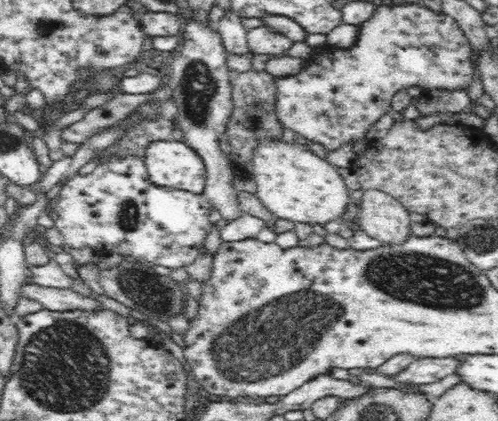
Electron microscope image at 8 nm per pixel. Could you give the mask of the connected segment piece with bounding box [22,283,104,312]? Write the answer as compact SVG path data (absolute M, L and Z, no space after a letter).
M25 284L22 288L24 297L36 300L44 309L51 311L94 311L104 306L95 298L81 296L78 292L64 288L42 287L36 284Z

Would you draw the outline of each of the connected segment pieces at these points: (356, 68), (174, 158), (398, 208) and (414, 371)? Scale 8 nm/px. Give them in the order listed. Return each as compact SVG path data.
M385 1L382 5L376 7L374 14L370 16L366 22L359 25L359 33L356 42L350 48L336 48L324 44L317 47L314 50L308 60L306 60L305 67L298 72L296 75L290 75L285 77L276 77L276 112L277 119L283 125L283 128L290 128L297 132L298 136L302 141L311 140L312 143L320 143L324 149L332 152L338 150L345 144L356 143L357 140L363 139L366 136L366 132L372 128L372 123L378 122L390 107L392 96L396 92L400 92L402 89L410 88L410 86L419 86L425 91L432 89L444 89L444 90L468 90L468 86L472 84L474 80L474 63L472 63L472 48L469 40L466 38L464 31L460 28L460 25L448 15L444 13L438 14L433 10L430 10L421 4L408 4L403 3L402 5L390 4Z
M156 141L146 148L143 158L151 184L194 194L203 193L206 186L204 162L186 143Z
M378 190L364 191L358 223L364 233L383 245L402 244L411 236L412 223L403 204Z
M419 357L404 368L402 372L392 376L392 379L406 384L432 384L432 382L438 382L448 374L454 374L458 365L457 357Z

